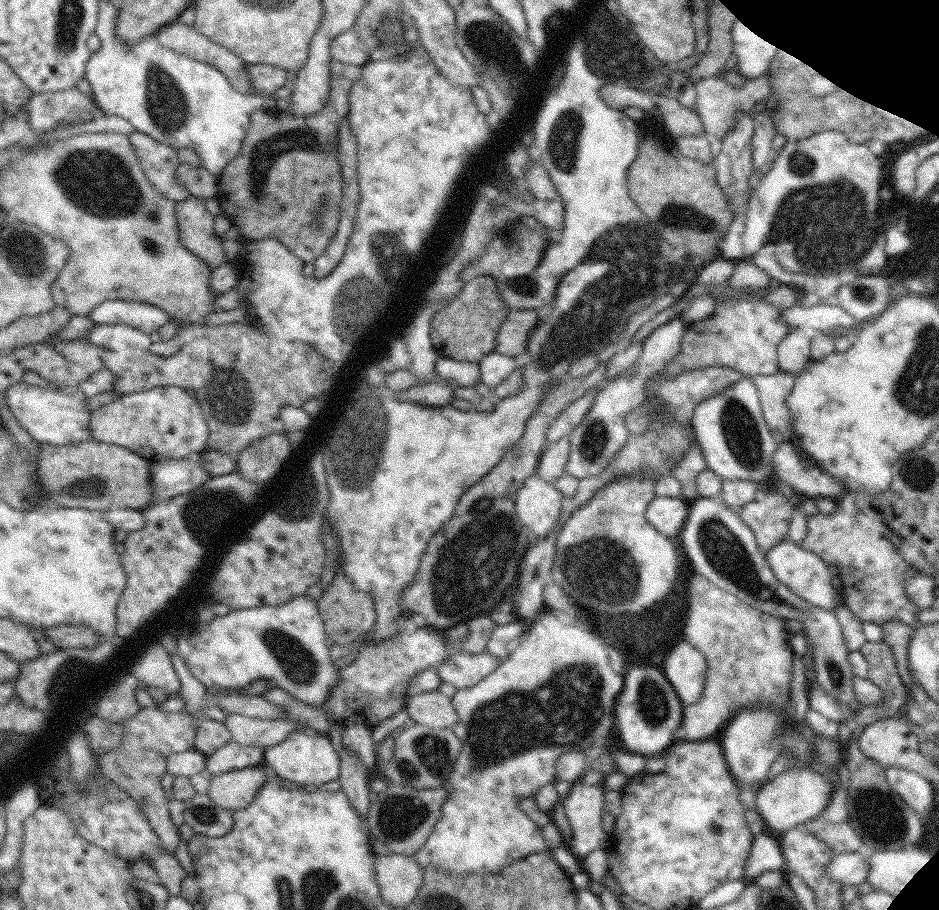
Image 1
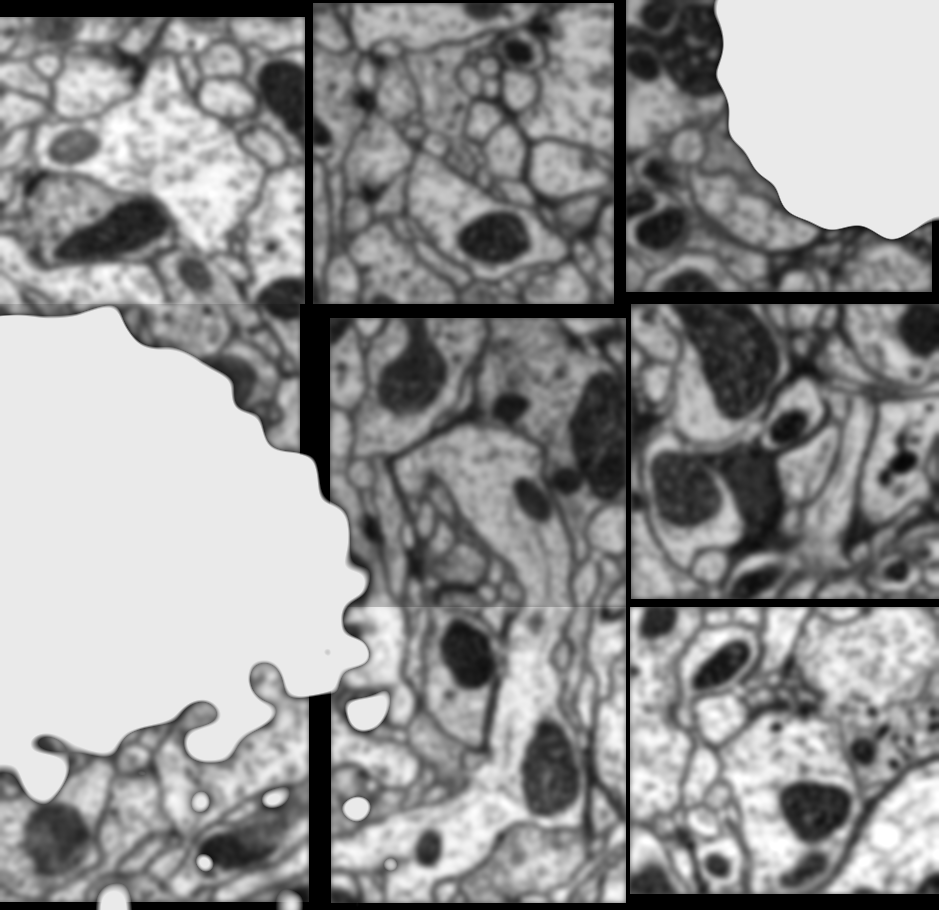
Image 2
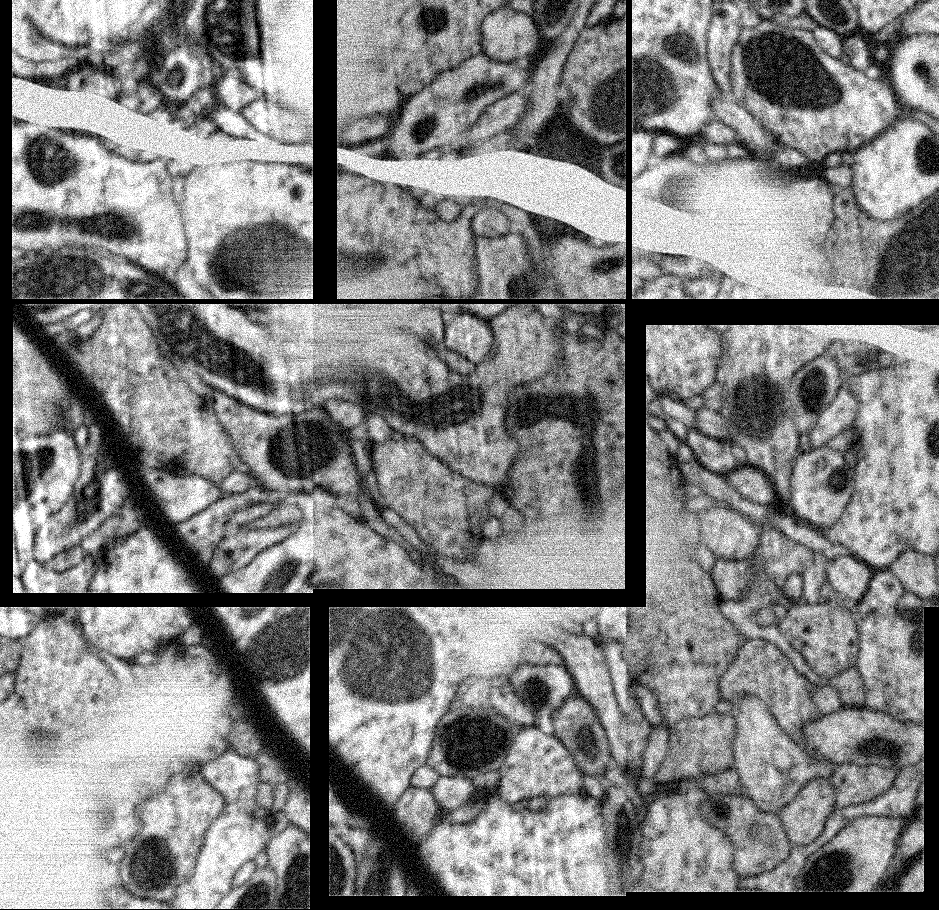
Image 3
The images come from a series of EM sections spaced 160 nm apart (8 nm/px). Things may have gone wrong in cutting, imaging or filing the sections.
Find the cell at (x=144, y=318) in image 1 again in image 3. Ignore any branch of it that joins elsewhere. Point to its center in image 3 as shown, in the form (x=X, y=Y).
(x=532, y=881)

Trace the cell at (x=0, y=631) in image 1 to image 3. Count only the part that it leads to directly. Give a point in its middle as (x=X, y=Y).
(x=772, y=768)

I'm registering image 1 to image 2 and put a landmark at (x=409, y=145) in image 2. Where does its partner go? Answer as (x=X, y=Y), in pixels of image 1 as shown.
(x=159, y=669)

